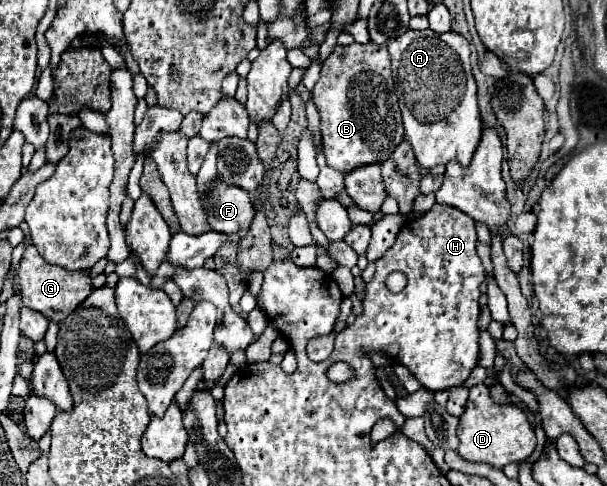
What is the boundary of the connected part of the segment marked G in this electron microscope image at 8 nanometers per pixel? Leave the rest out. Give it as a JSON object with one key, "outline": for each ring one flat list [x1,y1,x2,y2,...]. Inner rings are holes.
{"outline":[[29,244,23,252,21,264,19,264,19,294,23,298,23,306,41,312,43,316,61,322,67,314,75,310,89,294,93,292,91,286,91,276,85,270,63,270,61,266,49,264,43,260,43,256,35,250,33,244]]}

